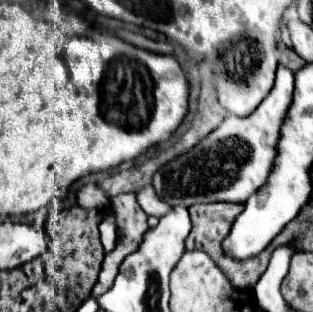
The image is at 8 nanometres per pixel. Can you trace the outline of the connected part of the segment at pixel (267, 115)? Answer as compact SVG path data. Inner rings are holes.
M279 65L275 87L267 99L247 117L229 115L215 131L203 137L193 149L171 159L153 175L153 187L159 199L169 205L191 207L197 203L229 201L245 203L271 173L273 157L277 155L279 125L283 123L293 101L293 73Z

